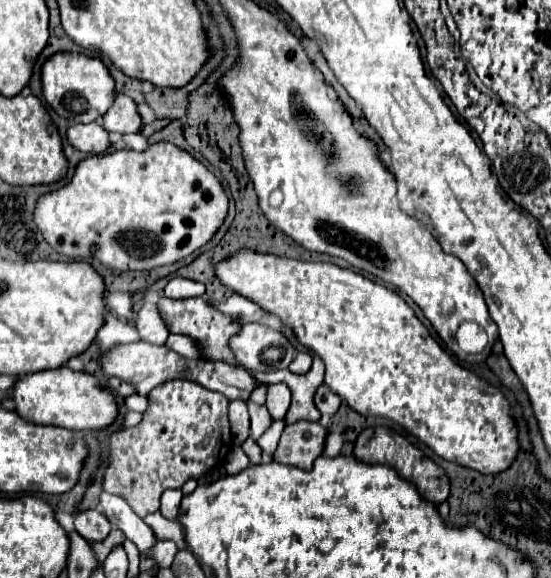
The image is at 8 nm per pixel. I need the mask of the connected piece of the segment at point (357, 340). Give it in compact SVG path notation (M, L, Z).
M247 249L221 261L215 271L225 287L277 315L283 325L293 327L299 343L325 361L323 383L333 393L341 395L357 413L385 417L415 435L445 461L483 475L503 473L515 461L519 453L519 429L513 409L501 389L461 367L447 351L443 351L427 327L415 317L413 309L393 289L333 263L305 263Z

